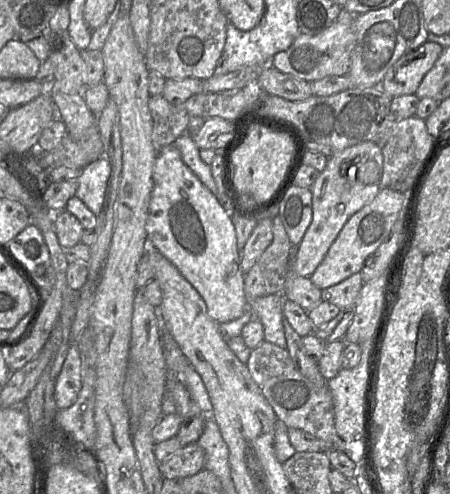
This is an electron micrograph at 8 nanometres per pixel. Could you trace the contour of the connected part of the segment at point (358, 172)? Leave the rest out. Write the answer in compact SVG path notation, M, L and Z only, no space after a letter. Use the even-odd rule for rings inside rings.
M371 141L347 147L340 153L328 157L325 169L320 172L320 175L310 187L312 192L312 221L298 245L295 261L290 264L289 260L289 270L300 276L310 277L313 274L349 218L377 196L380 191L382 174L383 155L379 146ZM348 165L353 167L355 176L352 176L349 172L346 173L345 167Z

